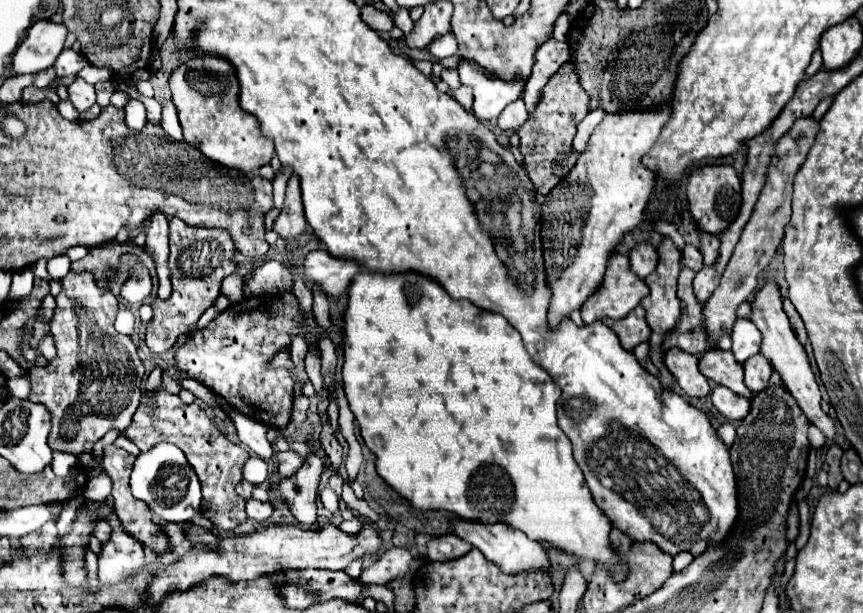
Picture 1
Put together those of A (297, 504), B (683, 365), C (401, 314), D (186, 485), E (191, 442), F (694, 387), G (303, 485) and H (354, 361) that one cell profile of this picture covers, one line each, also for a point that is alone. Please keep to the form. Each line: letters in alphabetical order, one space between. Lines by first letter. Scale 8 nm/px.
A G
B F
C H
D
E

